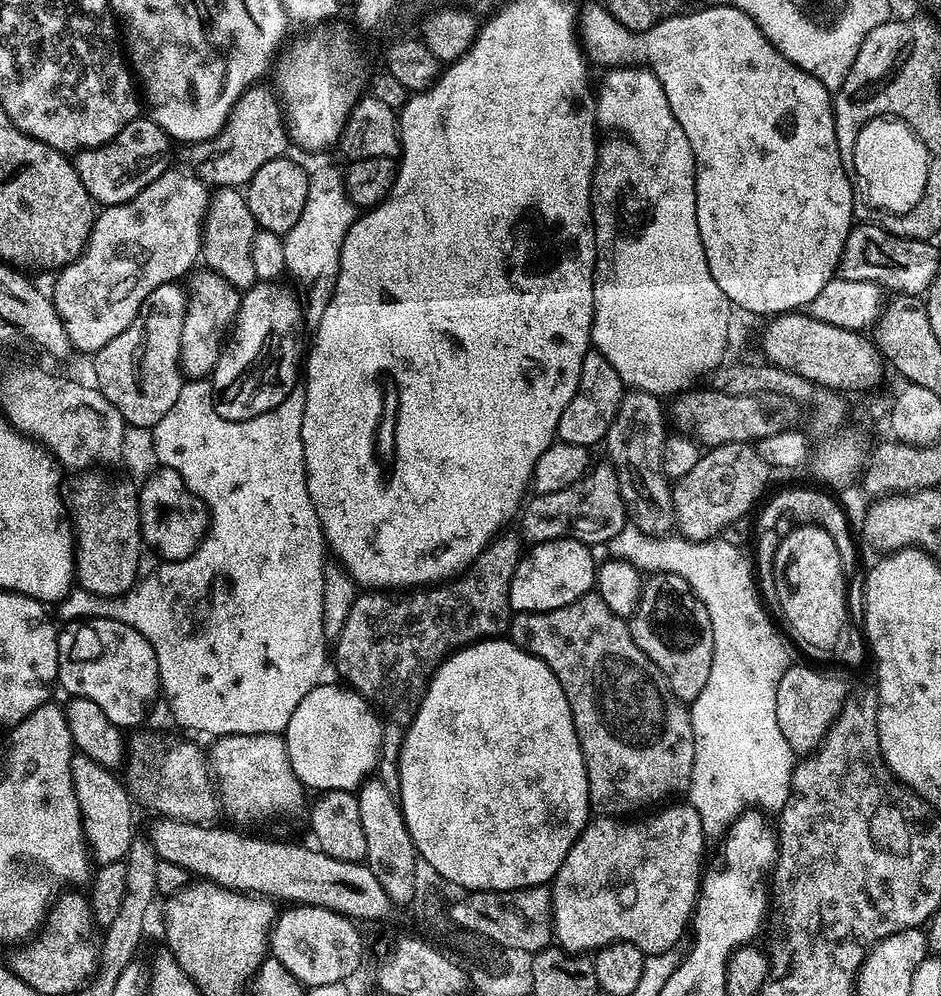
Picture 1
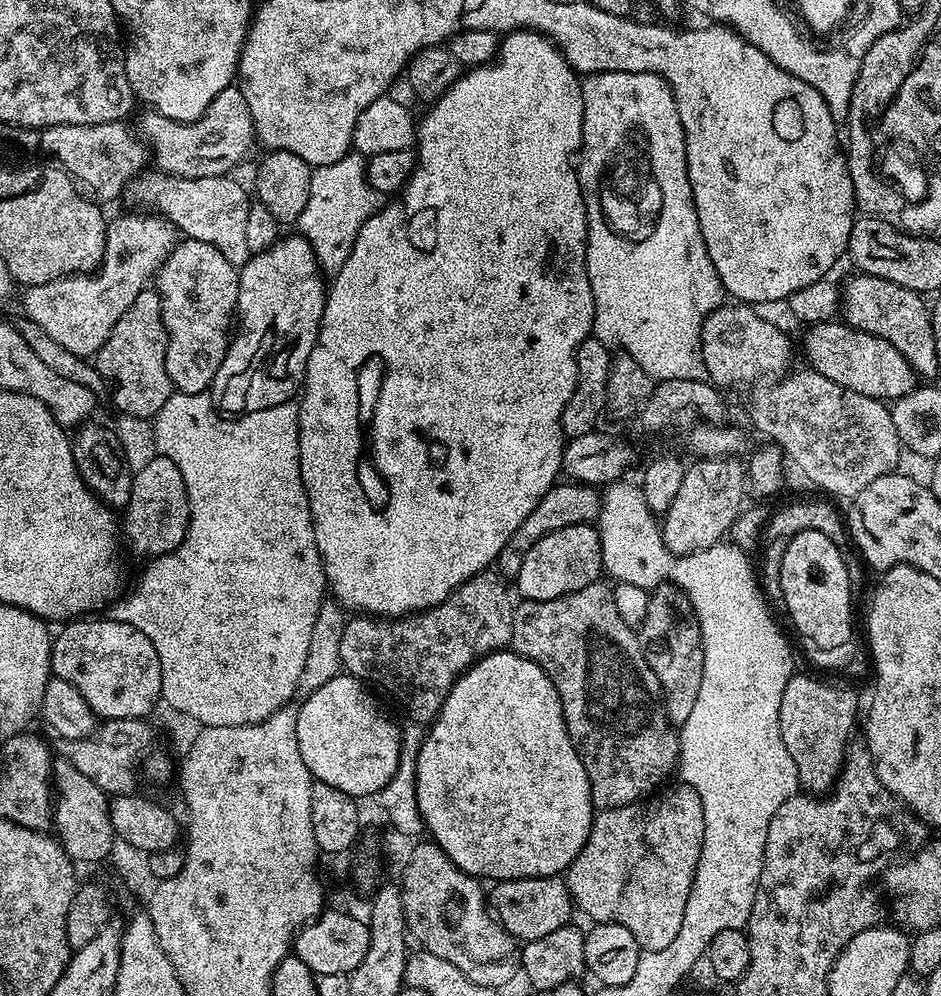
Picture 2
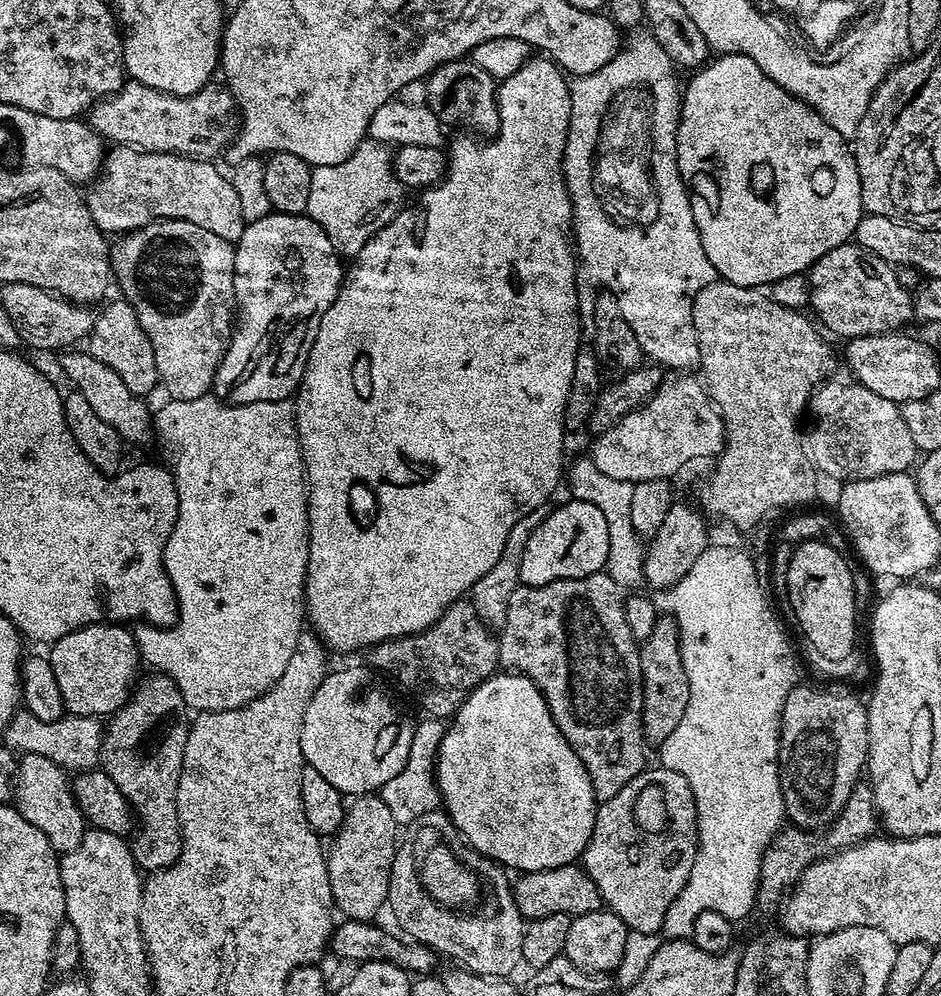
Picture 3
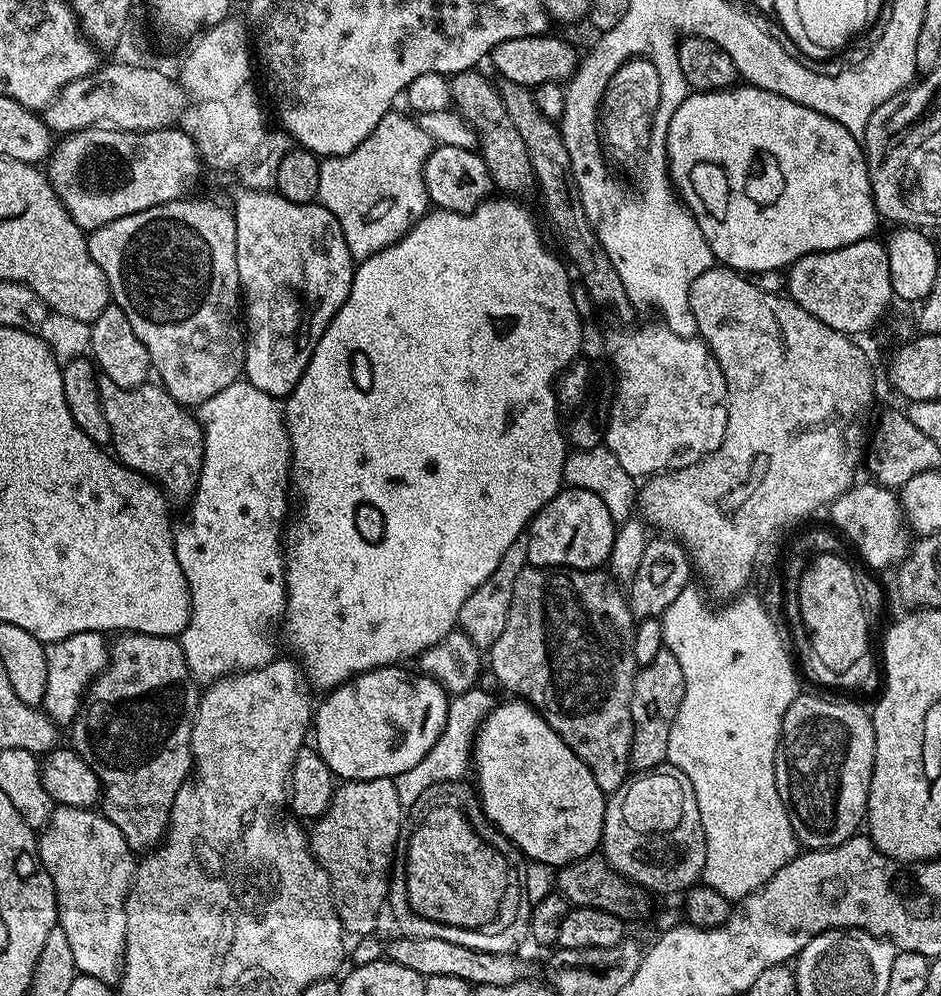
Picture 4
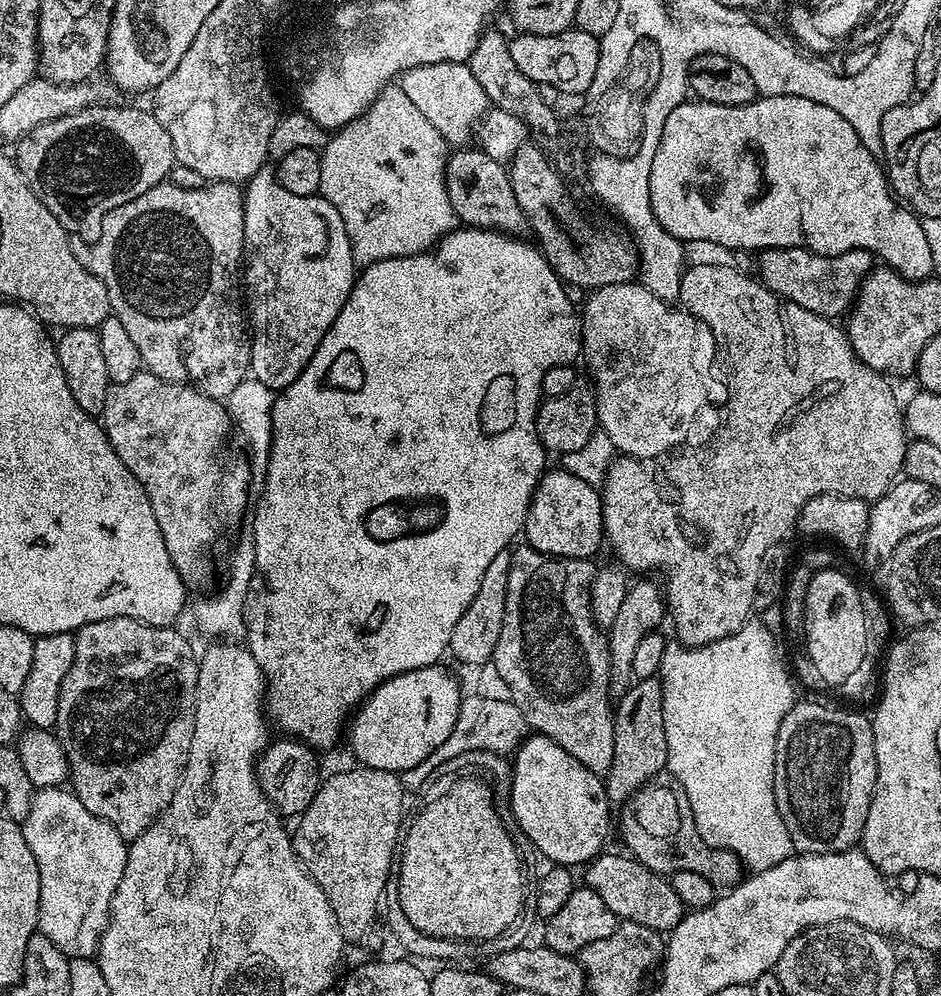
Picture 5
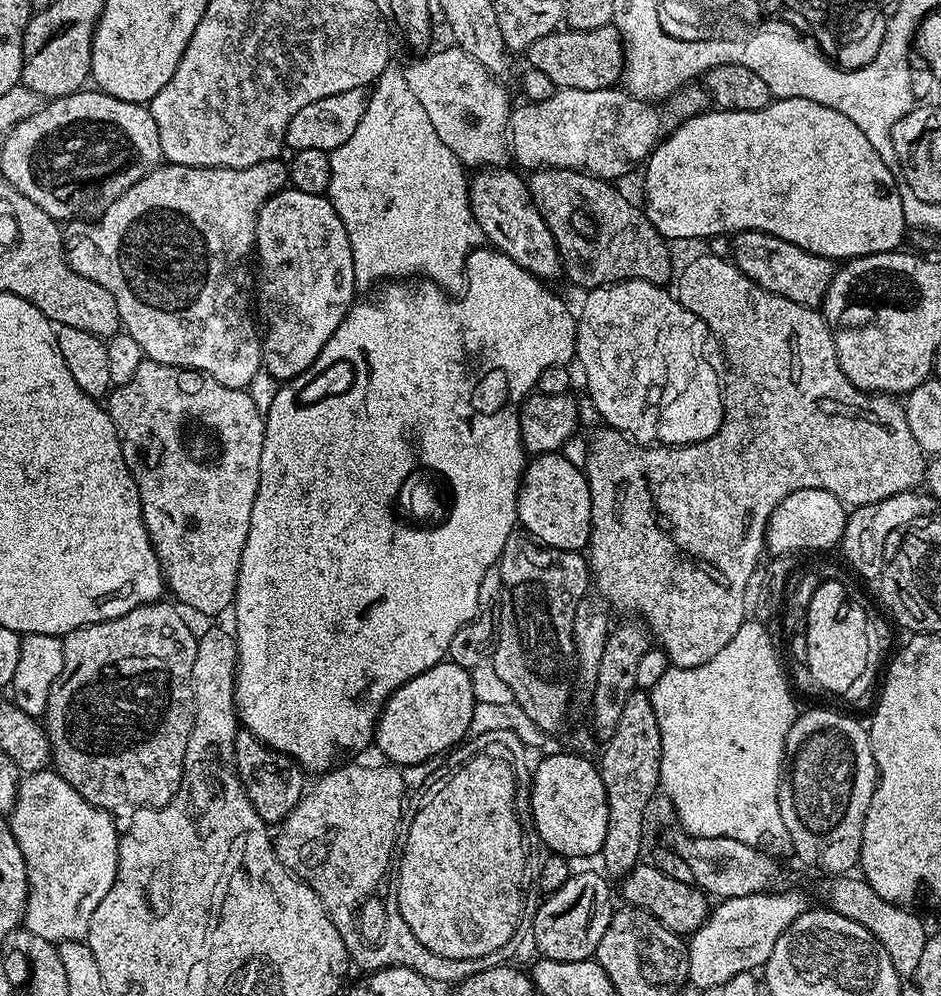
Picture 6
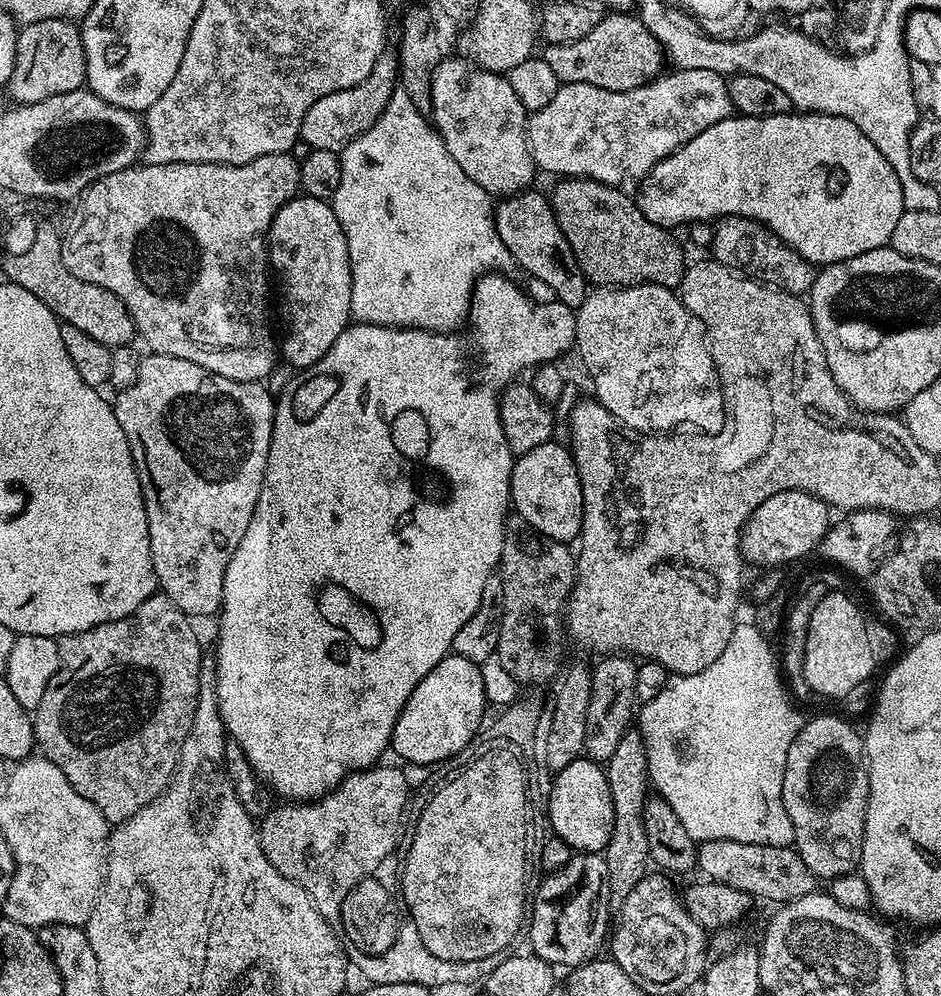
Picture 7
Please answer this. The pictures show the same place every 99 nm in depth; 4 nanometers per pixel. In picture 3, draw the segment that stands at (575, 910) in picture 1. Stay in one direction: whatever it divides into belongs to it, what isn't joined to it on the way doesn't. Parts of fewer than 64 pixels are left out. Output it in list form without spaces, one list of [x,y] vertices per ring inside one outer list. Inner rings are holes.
[[[663,766],[655,767],[656,768],[649,767],[647,770],[639,772],[630,782],[626,782],[626,786],[622,786],[622,790],[618,790],[618,794],[614,794],[614,798],[603,801],[603,803],[597,807],[592,837],[582,857],[582,866],[598,886],[601,901],[603,901],[611,911],[616,912],[618,918],[622,918],[622,922],[627,924],[629,929],[634,932],[659,933],[666,910],[670,906],[670,903],[674,902],[674,898],[681,893],[682,887],[685,886],[686,879],[690,876],[690,869],[696,857],[696,803],[694,802],[694,794],[690,790],[690,782],[686,782],[686,778],[682,778],[682,774],[678,774],[674,770]]]

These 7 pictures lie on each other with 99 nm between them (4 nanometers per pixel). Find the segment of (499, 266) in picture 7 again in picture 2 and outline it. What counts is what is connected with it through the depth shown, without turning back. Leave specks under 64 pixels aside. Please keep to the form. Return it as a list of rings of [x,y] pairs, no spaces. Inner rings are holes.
[[[349,154],[333,164],[313,167],[310,198],[306,198],[306,210],[300,215],[298,232],[310,242],[321,273],[335,274],[342,270],[342,262],[346,262],[358,238],[358,230],[362,230],[365,222],[381,207],[381,193],[372,189],[366,175],[365,157]]]

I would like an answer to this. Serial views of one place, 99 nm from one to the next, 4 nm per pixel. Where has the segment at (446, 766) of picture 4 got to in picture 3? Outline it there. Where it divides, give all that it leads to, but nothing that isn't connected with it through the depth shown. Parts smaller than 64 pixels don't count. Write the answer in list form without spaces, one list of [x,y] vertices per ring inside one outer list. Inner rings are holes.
[[[426,716],[422,719],[424,720],[418,726],[413,727],[406,766],[398,775],[384,783],[378,793],[399,826],[411,826],[419,816],[437,809],[441,803],[439,788],[436,784],[436,756],[446,726],[439,717]]]

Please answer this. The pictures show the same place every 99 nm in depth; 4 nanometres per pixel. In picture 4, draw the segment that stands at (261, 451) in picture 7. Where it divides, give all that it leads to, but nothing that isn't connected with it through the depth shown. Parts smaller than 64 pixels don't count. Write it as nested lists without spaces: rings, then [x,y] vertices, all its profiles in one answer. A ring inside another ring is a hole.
[[[101,379],[100,401],[102,402],[102,414],[106,414],[106,422],[110,422],[110,434],[112,442],[111,451],[117,460],[127,468],[134,469],[138,474],[147,476],[164,489],[165,493],[173,501],[187,501],[196,491],[196,483],[200,477],[200,467],[204,457],[204,431],[200,429],[200,421],[192,416],[187,407],[178,403],[163,387],[149,382],[140,388],[123,388],[114,386],[114,382]]]

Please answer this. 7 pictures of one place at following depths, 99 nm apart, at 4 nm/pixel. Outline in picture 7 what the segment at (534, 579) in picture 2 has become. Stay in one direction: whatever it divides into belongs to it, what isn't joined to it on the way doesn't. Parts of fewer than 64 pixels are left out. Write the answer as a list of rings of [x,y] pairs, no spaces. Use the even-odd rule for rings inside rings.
[[[555,439],[548,440],[526,454],[516,456],[512,462],[510,478],[510,504],[515,515],[524,519],[525,525],[539,532],[549,542],[572,542],[582,530],[582,482],[578,478],[576,463],[571,451]]]

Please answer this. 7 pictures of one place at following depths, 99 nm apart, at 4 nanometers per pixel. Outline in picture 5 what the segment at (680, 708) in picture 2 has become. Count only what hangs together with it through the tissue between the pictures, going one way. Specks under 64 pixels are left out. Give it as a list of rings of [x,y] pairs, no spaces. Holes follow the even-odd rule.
[[[659,679],[636,680],[614,708],[614,760],[606,774],[609,805],[627,805],[646,784],[651,784],[668,766],[666,722],[662,718],[663,684]]]

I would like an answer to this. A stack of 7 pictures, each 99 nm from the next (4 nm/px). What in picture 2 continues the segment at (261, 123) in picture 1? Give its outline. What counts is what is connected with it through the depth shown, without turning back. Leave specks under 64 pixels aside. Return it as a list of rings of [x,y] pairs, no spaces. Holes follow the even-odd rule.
[[[236,86],[223,88],[210,102],[208,109],[188,124],[144,110],[134,128],[140,139],[154,153],[155,167],[159,171],[182,178],[229,175],[233,171],[231,168],[238,167],[247,158],[252,144],[257,143],[246,98],[242,98],[239,87]]]

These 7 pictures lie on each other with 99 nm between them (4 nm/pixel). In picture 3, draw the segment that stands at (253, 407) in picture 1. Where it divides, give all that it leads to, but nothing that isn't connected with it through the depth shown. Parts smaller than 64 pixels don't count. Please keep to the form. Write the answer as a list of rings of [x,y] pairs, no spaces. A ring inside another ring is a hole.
[[[275,210],[257,220],[247,221],[242,238],[235,241],[234,247],[236,249],[236,257],[234,258],[234,290],[236,291],[236,303],[238,305],[238,319],[234,324],[232,340],[229,342],[226,354],[216,371],[215,395],[229,404],[278,402],[279,400],[295,397],[300,387],[300,380],[304,376],[304,368],[308,364],[308,355],[314,346],[314,338],[318,334],[318,326],[322,326],[322,314],[326,314],[326,310],[330,310],[334,298],[338,298],[340,285],[344,282],[346,268],[345,265],[340,265],[342,257],[337,252],[336,247],[330,242],[330,238],[322,230],[322,226],[318,226],[318,222],[314,222],[306,214],[295,216],[294,214],[286,214],[285,212],[277,212]]]

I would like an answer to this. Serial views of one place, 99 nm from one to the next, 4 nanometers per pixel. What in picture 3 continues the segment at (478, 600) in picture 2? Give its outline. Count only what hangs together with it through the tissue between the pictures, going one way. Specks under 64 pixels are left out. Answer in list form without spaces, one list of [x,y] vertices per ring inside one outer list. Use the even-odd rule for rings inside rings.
[[[461,598],[424,632],[383,640],[367,649],[366,656],[367,663],[377,673],[385,672],[421,708],[421,713],[451,718],[479,684],[496,675],[500,668],[500,642],[497,633],[478,618],[472,603]]]

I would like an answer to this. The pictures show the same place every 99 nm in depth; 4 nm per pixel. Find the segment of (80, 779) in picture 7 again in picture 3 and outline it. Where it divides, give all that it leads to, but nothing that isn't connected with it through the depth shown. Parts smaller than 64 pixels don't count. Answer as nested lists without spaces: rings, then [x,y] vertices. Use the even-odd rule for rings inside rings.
[[[148,675],[152,676],[145,680],[143,677],[133,687],[128,700],[107,717],[98,764],[132,805],[132,814],[138,825],[130,840],[132,857],[137,868],[151,874],[169,868],[182,854],[176,791],[184,765],[190,709],[182,698],[182,690],[178,690],[170,677]]]

